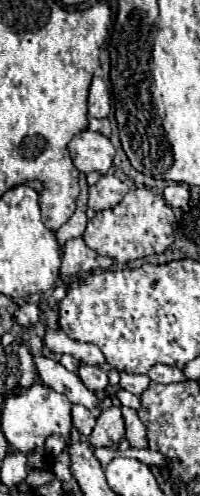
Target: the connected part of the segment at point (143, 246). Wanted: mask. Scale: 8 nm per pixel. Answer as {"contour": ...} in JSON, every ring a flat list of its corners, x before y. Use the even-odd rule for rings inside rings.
{"contour":[[133,188,115,208,97,212,89,220,83,232,83,240,97,254,109,256,119,264,127,264,131,260,161,254,163,250,167,250,173,242,173,222,175,216,161,194,153,194,147,188]]}

